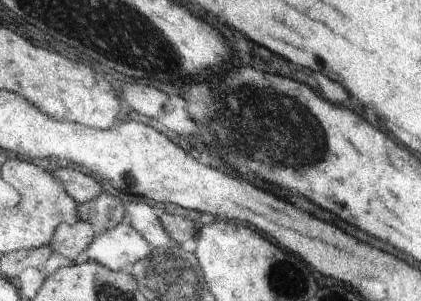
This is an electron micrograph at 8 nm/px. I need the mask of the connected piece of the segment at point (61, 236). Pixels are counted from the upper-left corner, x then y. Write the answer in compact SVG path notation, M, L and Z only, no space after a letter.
M78 220L74 225L65 223L56 230L50 247L72 263L80 252L90 246L96 235L96 230L89 222Z

